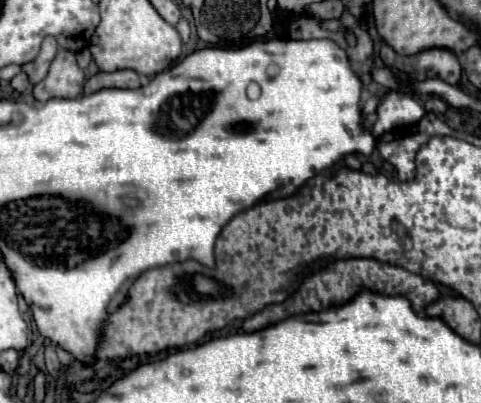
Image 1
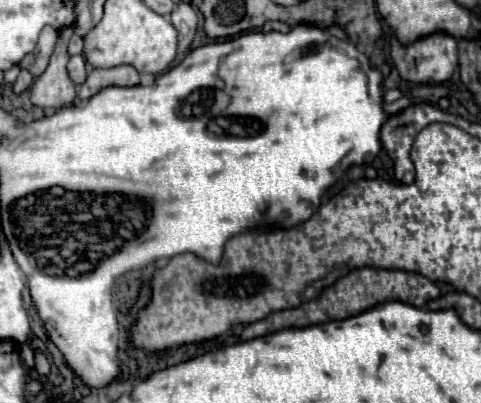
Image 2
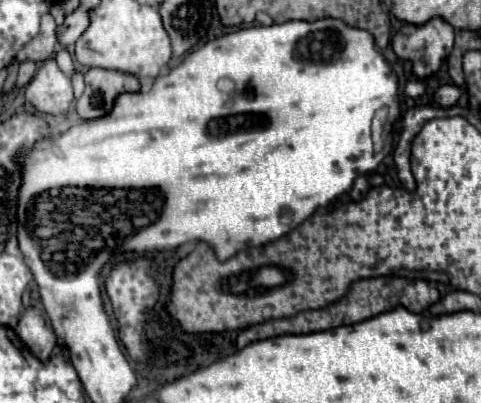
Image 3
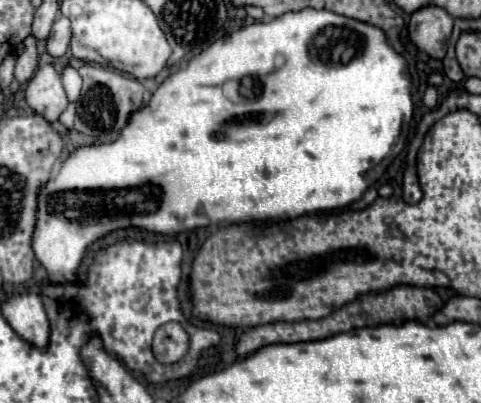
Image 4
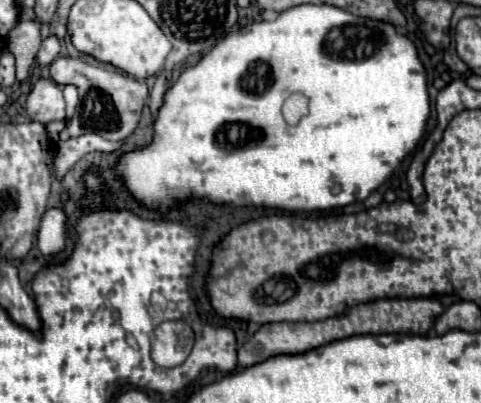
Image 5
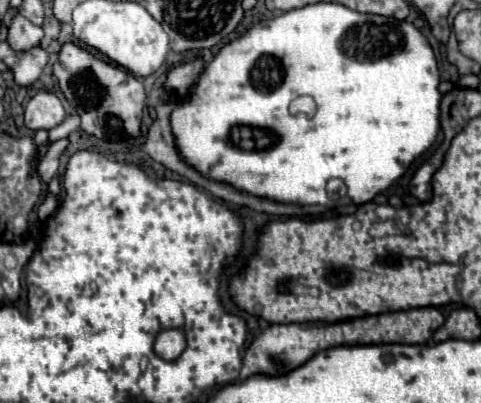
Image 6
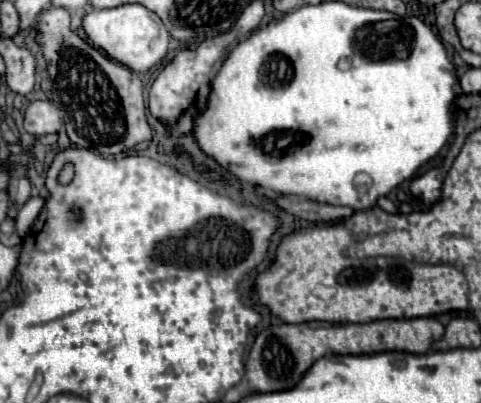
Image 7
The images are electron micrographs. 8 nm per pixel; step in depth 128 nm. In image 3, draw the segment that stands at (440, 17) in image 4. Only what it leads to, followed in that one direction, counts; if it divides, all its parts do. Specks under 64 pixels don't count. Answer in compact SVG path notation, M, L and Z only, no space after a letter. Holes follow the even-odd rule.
M432 18L426 24L404 24L392 38L394 52L412 62L412 72L420 78L434 74L448 58L454 44L454 28L442 20Z

